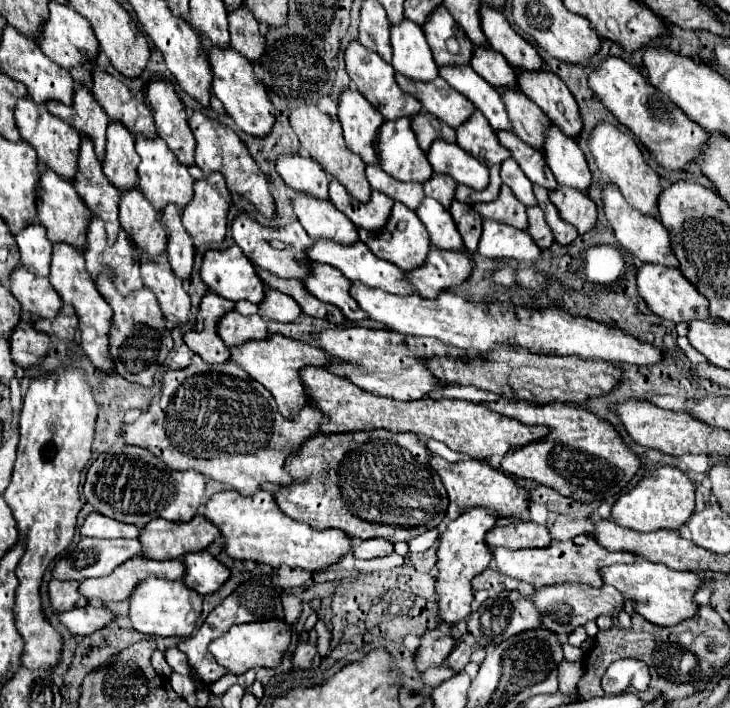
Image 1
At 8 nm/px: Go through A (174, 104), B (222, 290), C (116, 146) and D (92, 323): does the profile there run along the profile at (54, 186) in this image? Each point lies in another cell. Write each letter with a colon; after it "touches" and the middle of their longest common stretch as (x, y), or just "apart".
A: apart
B: apart
C: apart
D: touches (69, 245)

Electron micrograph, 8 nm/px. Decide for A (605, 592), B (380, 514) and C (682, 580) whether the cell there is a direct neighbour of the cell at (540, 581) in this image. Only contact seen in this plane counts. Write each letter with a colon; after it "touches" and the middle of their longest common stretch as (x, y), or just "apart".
A: touches (571, 582)
B: apart
C: touches (612, 565)

